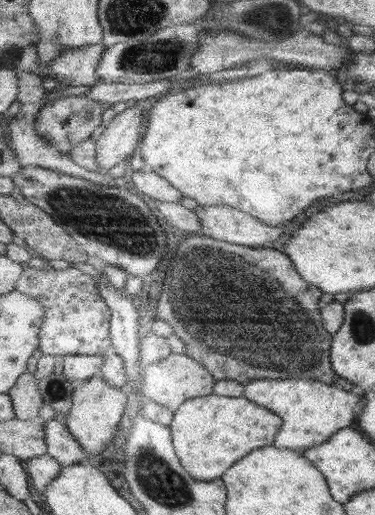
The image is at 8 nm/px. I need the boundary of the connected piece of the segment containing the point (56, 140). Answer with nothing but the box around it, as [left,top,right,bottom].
[36,96,106,154]

